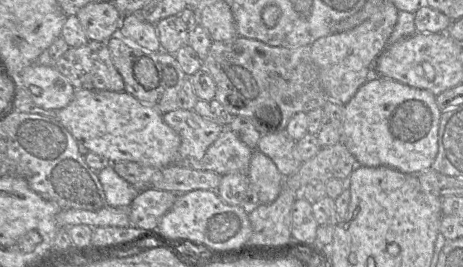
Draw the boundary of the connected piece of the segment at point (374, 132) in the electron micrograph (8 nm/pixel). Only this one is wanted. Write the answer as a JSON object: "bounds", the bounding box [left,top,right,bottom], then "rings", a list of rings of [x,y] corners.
{"bounds":[339,75,442,173],"rings":[[[371,75],[371,78],[360,86],[350,101],[344,104],[343,127],[339,142],[342,142],[349,152],[355,157],[357,165],[366,167],[387,166],[403,173],[416,173],[422,170],[427,170],[431,168],[438,153],[438,131],[441,113],[442,111],[438,108],[436,103],[436,96],[430,91],[411,87],[389,78],[381,76],[372,77]]]}

